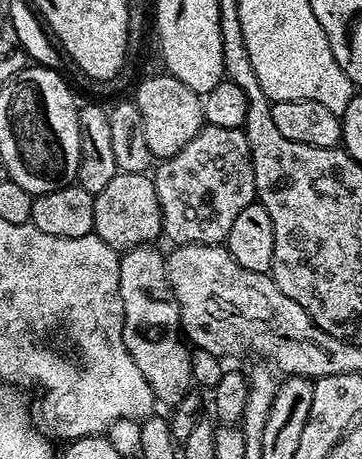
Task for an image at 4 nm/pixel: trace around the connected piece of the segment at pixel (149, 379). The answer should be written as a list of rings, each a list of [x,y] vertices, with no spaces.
[[[151,245],[126,250],[119,259],[123,342],[160,406],[174,407],[192,388],[191,355],[179,324],[179,304],[171,296],[164,254]]]

